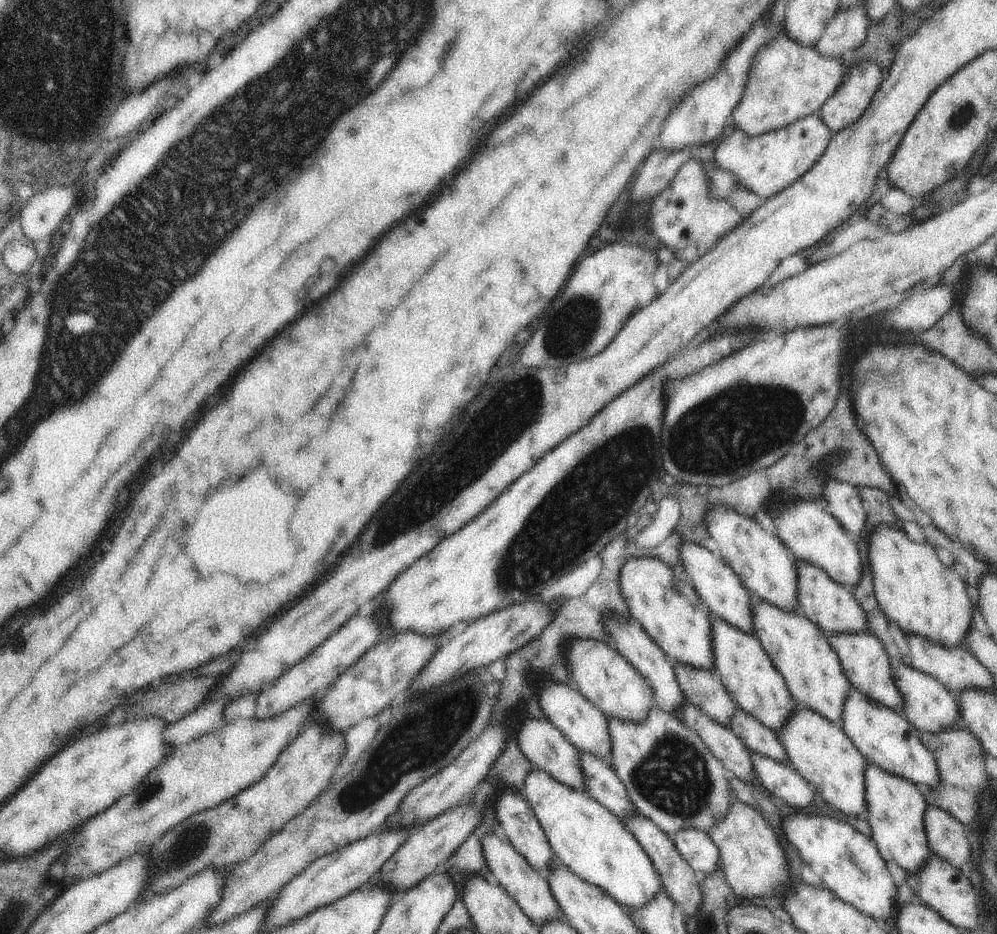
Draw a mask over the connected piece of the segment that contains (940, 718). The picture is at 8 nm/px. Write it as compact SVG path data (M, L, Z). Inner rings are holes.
M907 664L892 666L892 676L894 677L894 688L902 692L904 704L900 710L895 710L898 714L906 717L906 720L915 726L919 732L942 732L946 726L948 728L958 728L960 718L960 704L955 693L950 693L946 687L933 676L920 672Z

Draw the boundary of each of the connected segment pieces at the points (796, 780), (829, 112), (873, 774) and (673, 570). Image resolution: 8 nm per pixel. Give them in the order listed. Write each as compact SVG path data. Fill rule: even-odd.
M748 749L756 772L756 780L776 797L782 799L796 811L812 806L817 795L813 785L808 784L794 768L772 758L766 758Z
M872 60L859 62L849 68L844 82L819 111L822 122L830 130L830 136L842 132L864 114L884 79L882 70Z
M866 757L866 762L868 762L868 768L866 768L866 812L868 813L868 823L870 825L870 829L872 832L872 838L875 840L876 848L878 848L878 852L882 855L882 858L886 862L894 862L894 864L888 864L888 872L892 874L892 880L894 880L894 884L896 884L896 890L899 890L900 893L903 894L903 900L907 901L908 904L910 902L920 902L920 900L916 897L918 894L918 890L920 890L920 886L918 886L918 882L916 882L916 874L922 870L922 866L934 856L934 852L928 846L928 836L926 836L926 828L924 828L924 814L926 814L926 806L928 805L926 800L924 800L924 796L920 794L919 787L912 782L912 780L908 780L906 778L902 778L902 776L894 776L894 774L890 774L890 772L886 772L884 768L878 768L876 764L873 762L869 762L869 759Z
M630 558L619 571L618 586L628 606L628 616L656 642L674 662L714 670L710 607L694 592L690 576L680 566L664 564L660 558Z

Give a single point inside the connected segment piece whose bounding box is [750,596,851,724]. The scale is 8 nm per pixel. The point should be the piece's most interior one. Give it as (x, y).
(801, 652)

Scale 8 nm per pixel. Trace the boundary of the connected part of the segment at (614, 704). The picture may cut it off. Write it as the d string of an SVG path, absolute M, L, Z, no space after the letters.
M576 638L568 640L560 648L562 648L560 654L568 656L566 660L572 678L588 702L597 706L605 715L614 716L618 720L636 722L636 724L646 722L646 716L652 710L653 688L647 677L642 676L628 660L616 652L614 647L604 641Z

